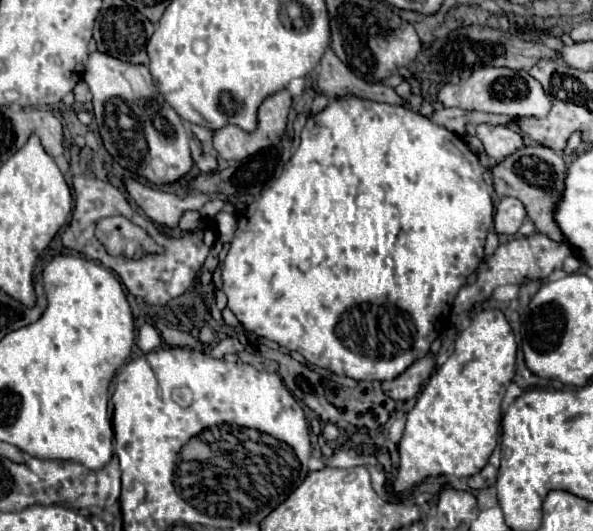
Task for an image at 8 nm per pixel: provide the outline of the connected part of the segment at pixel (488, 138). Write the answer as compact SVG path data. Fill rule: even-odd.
M477 125L477 137L481 139L485 153L493 159L493 163L505 161L509 155L519 151L525 141L523 135L515 129L503 127L503 125Z

